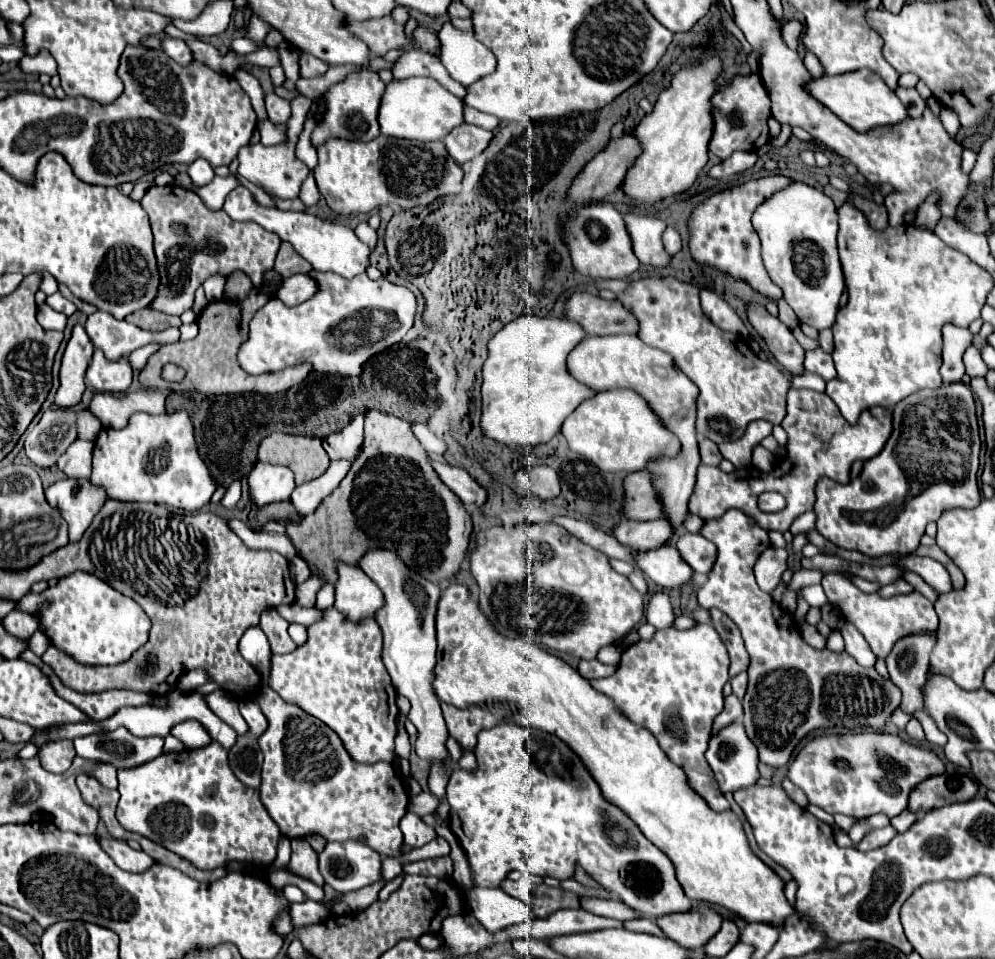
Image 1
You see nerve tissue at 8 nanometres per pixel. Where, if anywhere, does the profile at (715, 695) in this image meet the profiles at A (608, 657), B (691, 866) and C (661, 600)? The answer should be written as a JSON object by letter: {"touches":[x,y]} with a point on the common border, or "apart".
{"A":{"touches":[620,656]},"B":{"touches":[658,745]},"C":{"touches":[664,628]}}

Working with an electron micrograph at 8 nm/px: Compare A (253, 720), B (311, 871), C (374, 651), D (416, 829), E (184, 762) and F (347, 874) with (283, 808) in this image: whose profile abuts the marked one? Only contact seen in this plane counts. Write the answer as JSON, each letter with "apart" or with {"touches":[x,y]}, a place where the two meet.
{"A":{"touches":[264,715]},"B":{"touches":[297,837]},"C":{"touches":[326,725]},"D":{"touches":[399,826]},"E":{"touches":[269,813]},"F":{"touches":[360,843]}}

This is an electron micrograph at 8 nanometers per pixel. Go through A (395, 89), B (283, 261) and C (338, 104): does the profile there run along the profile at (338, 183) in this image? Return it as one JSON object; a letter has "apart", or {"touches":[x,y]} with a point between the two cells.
{"A":{"touches":[410,140]},"B":"apart","C":{"touches":[346,139]}}

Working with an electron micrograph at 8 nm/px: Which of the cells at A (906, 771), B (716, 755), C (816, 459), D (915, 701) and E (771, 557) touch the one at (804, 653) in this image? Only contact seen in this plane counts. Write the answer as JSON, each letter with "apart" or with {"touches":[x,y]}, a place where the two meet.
{"A":{"touches":[867,727]},"B":{"touches":[751,740]},"C":{"touches":[755,520]},"D":{"touches":[898,689]},"E":{"touches":[754,574]}}

